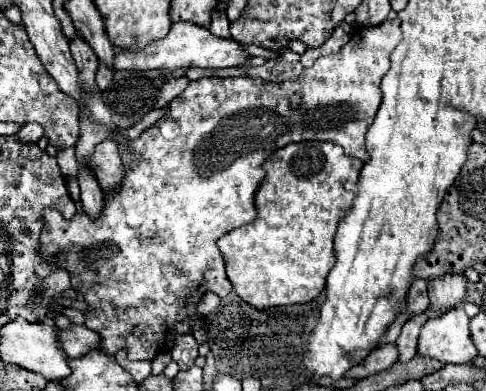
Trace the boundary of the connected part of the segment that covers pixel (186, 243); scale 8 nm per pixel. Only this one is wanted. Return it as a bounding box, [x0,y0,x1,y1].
[41,19,401,361]

